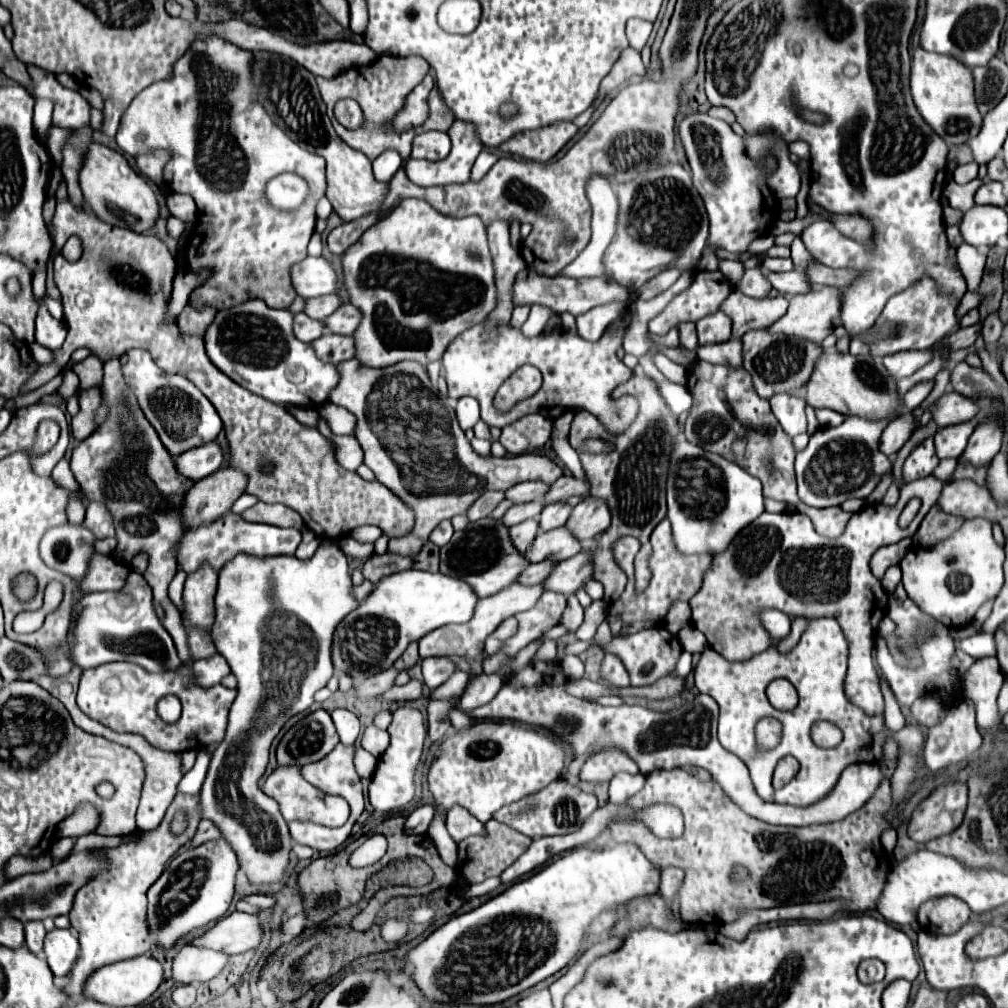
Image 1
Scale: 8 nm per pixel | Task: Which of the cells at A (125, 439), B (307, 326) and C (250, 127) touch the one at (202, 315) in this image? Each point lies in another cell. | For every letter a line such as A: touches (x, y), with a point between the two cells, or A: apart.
A: apart
B: apart
C: touches (203, 303)

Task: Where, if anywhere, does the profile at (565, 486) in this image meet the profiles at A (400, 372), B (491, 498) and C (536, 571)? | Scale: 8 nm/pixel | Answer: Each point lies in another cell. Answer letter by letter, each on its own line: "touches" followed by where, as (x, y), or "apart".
A: touches (557, 479)
B: apart
C: apart

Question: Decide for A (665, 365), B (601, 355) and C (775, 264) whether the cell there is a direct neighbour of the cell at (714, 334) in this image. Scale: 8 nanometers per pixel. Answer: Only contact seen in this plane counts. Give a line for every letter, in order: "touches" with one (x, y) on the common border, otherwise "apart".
A: apart
B: apart
C: apart

